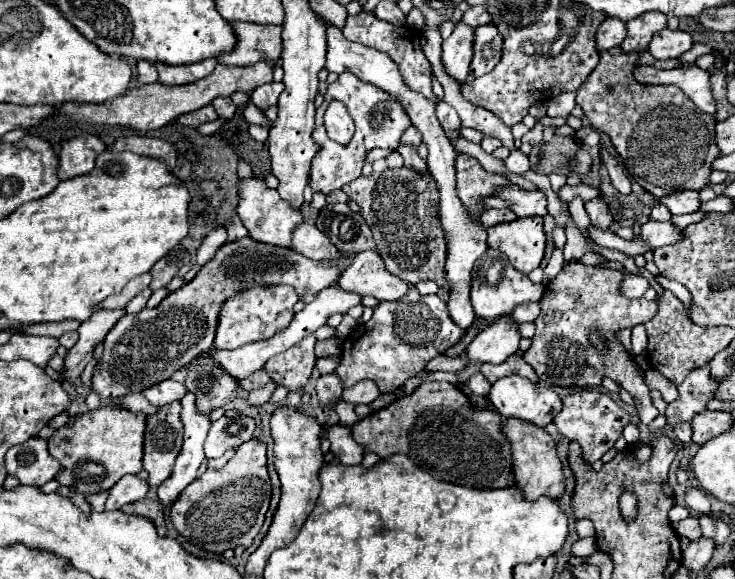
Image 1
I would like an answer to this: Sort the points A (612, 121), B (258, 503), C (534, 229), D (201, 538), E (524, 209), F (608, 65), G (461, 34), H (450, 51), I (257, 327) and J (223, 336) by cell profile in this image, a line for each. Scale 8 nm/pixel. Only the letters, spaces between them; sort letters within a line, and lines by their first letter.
A F
B D
C
E
G H
I J

